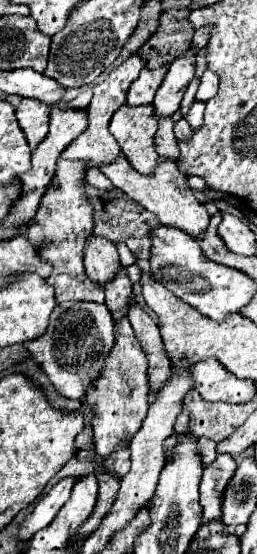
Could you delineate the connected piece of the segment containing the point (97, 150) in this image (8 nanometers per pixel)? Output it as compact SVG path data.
M138 54L130 56L122 66L112 70L108 78L94 86L94 98L88 108L88 128L66 146L56 162L56 174L42 198L42 206L34 216L34 224L28 230L28 242L34 246L36 254L54 266L50 284L56 276L68 274L70 278L84 278L84 264L82 264L82 246L84 240L94 232L94 208L86 200L88 194L84 190L84 172L86 168L100 168L102 164L114 162L120 156L120 146L108 130L110 118L114 112L126 104L126 92L132 80L138 78L140 70L144 68Z

